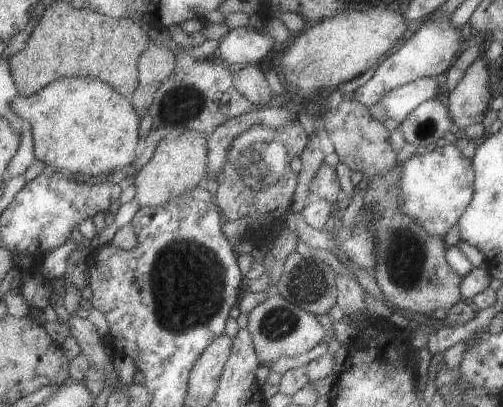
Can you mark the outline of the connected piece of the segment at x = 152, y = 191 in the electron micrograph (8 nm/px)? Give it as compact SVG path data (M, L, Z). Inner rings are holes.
M185 131L176 139L162 140L151 160L135 176L135 198L138 204L141 207L158 207L199 186L197 182L205 176L206 142L205 137L195 131Z

